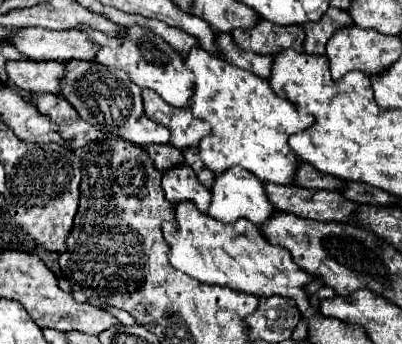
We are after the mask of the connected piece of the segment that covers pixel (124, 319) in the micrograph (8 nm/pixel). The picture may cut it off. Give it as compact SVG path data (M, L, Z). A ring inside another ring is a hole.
M113 306L101 307L101 309L115 316L119 320L119 322L124 325L132 326L135 324L139 324L136 319L134 319L128 312L122 309L118 309Z

